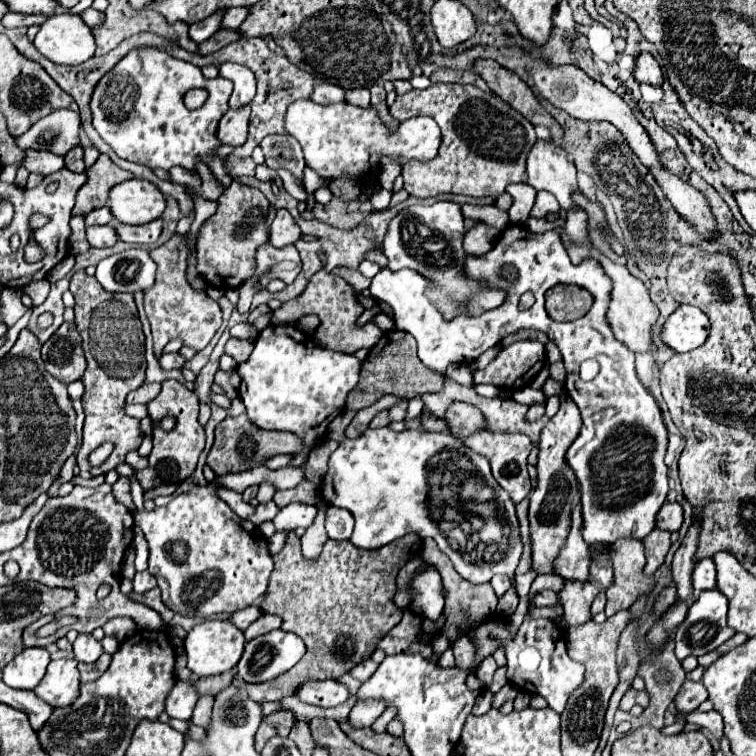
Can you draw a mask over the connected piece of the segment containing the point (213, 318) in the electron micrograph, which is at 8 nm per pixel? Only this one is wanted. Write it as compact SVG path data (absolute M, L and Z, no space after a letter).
M174 235L170 237L164 245L156 247L150 251L152 261L158 265L156 269L156 281L154 287L144 289L144 309L146 317L152 327L152 337L154 337L154 355L160 357L164 345L180 337L184 345L196 347L198 351L204 349L218 327L222 325L222 311L214 299L210 299L206 293L196 293L186 279L186 267L188 267L188 245L184 237Z

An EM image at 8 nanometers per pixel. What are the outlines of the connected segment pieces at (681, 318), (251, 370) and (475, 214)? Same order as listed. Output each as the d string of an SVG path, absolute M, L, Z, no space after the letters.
M680 305L666 319L660 337L662 343L676 353L692 351L700 347L708 337L708 317L692 305Z
M270 325L259 332L250 359L238 365L242 377L238 393L248 417L258 427L294 433L308 445L302 453L294 453L288 463L300 467L328 433L330 421L345 409L346 397L358 383L360 365L362 361L354 355L307 347L305 342L296 342L291 335L283 334L282 326Z
M462 205L462 213L466 219L474 219L474 221L484 221L492 227L496 227L498 231L504 231L510 221L508 221L508 215L500 209L496 209L496 205L486 205L486 207L480 207L480 205Z

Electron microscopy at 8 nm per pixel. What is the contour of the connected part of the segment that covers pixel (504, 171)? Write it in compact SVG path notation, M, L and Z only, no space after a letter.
M432 85L424 91L412 89L396 97L388 107L398 121L428 115L442 129L442 145L436 159L418 163L418 169L402 165L404 189L412 197L436 197L440 193L460 193L472 197L500 197L510 183L526 183L526 157L536 143L534 125L516 113L494 93L484 93L474 85Z

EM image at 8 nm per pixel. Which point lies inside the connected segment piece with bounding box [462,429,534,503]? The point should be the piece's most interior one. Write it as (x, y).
(507, 452)

